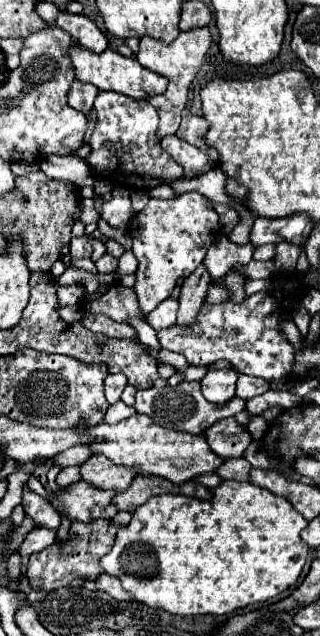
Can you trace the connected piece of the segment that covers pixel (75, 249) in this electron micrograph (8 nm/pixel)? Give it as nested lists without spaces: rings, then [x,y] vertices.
[[[71,236],[71,242],[69,242],[69,254],[71,258],[89,258],[93,248],[91,248],[91,242],[87,236]]]

